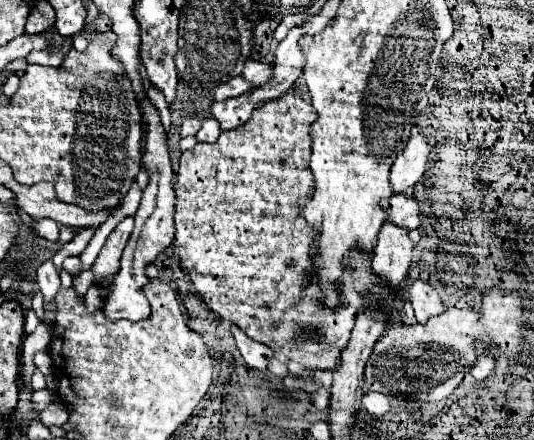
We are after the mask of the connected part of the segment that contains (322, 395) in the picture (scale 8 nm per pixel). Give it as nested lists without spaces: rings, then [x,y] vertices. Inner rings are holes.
[[[318,388],[318,390],[314,390],[312,402],[314,402],[316,408],[328,410],[328,404],[330,404],[330,390],[328,390],[328,388]]]

